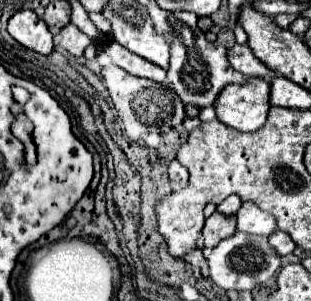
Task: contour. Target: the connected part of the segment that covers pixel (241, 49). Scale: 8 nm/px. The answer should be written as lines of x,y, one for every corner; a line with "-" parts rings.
235,45
227,51
227,55
229,55
229,63
245,77
263,77
265,81
271,81
273,77
277,77
275,71
271,71
267,65
263,65
263,61
259,61
253,55
249,45

